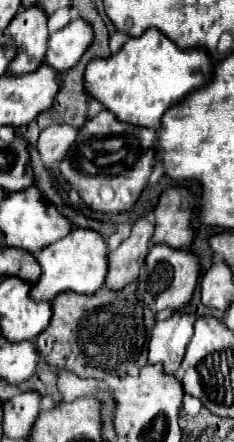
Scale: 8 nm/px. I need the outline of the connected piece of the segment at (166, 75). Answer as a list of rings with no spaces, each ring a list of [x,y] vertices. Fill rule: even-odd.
[[[149,29],[141,37],[129,39],[117,53],[105,59],[93,59],[93,63],[85,67],[83,89],[119,121],[157,131],[161,115],[189,93],[203,87],[211,79],[211,73],[213,63],[207,51],[177,49],[163,33]]]

